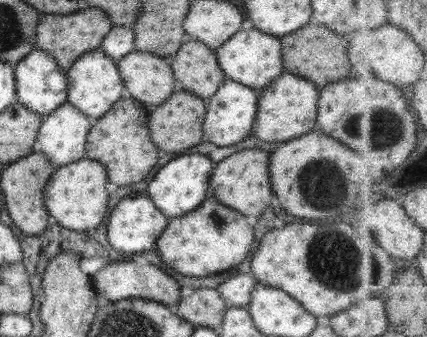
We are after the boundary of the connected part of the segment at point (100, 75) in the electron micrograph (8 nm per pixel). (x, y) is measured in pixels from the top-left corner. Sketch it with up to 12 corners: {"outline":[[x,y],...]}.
{"outline":[[101,48],[65,73],[66,102],[92,121],[125,96]]}

